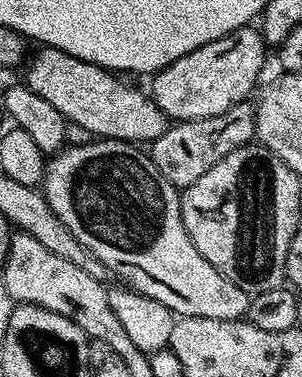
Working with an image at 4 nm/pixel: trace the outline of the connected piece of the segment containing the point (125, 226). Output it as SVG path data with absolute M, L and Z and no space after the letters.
M100 138L79 146L67 145L47 161L46 177L43 178L40 189L46 195L52 212L56 212L56 216L60 216L60 220L64 220L68 232L72 232L72 236L76 236L76 240L80 240L80 244L84 244L84 248L88 248L88 252L92 252L92 256L96 256L96 260L100 260L100 264L109 268L111 275L119 274L126 281L123 283L139 290L144 296L152 296L152 300L160 300L160 304L164 304L168 309L173 310L175 315L184 318L204 316L212 320L232 320L233 322L245 319L246 309L250 307L251 295L244 293L236 284L229 282L220 272L216 272L216 268L212 268L212 264L208 264L208 260L204 260L204 256L200 256L196 244L192 244L192 240L184 228L179 191L168 180L164 180L164 176L160 176L156 164L145 149L139 148L135 143L121 142L115 138Z

